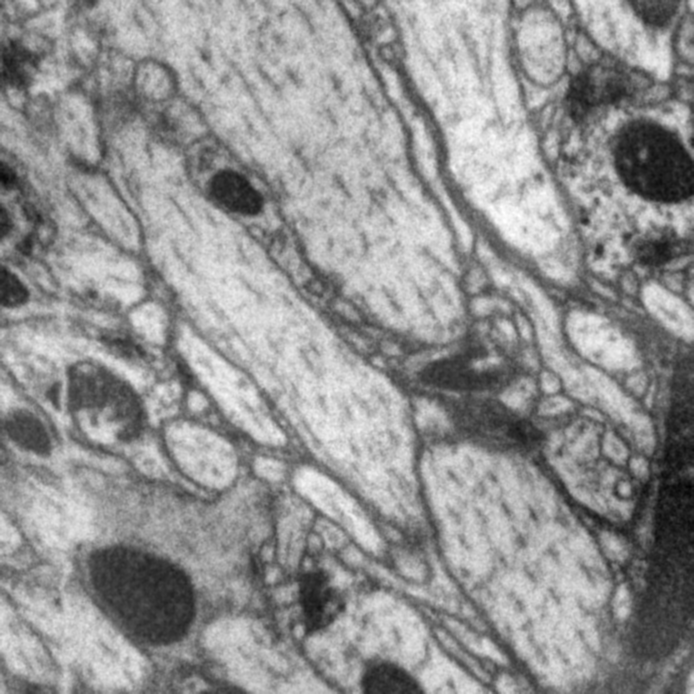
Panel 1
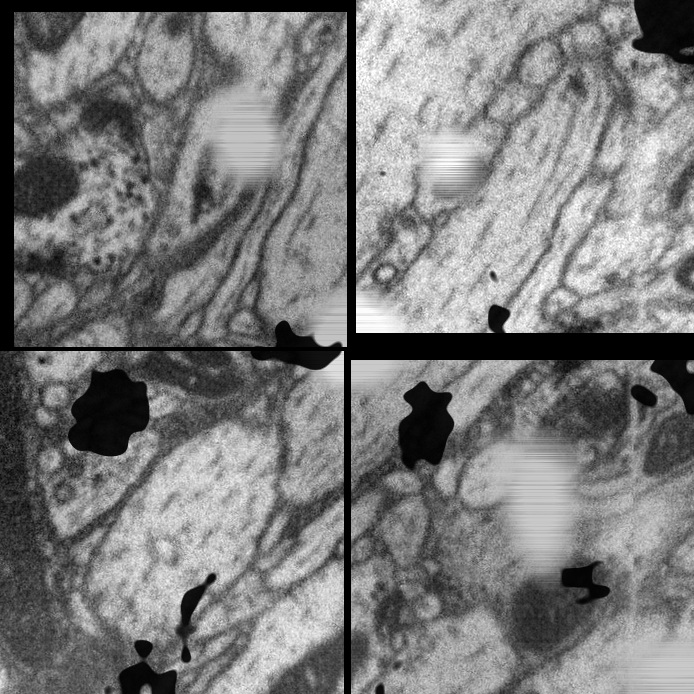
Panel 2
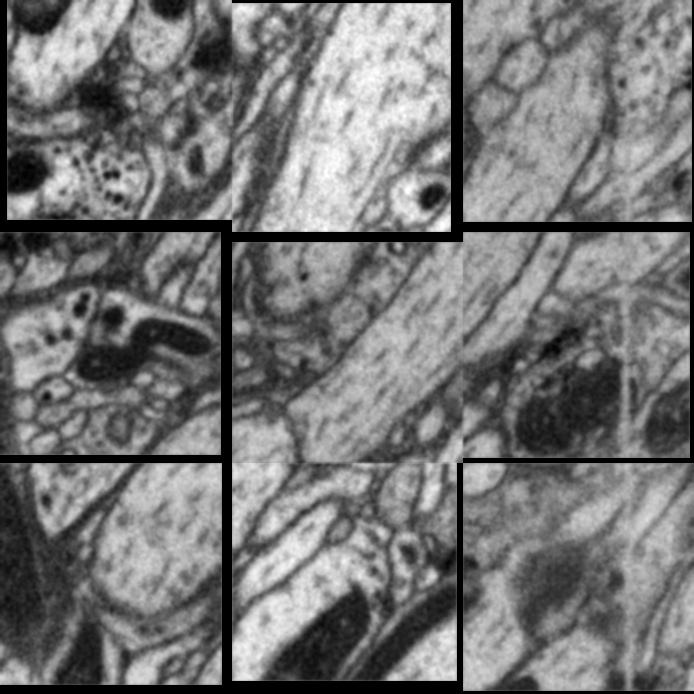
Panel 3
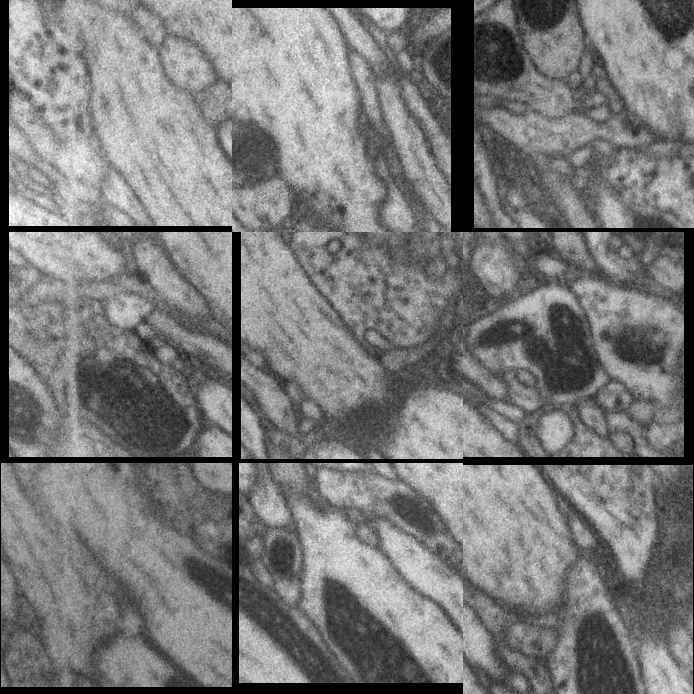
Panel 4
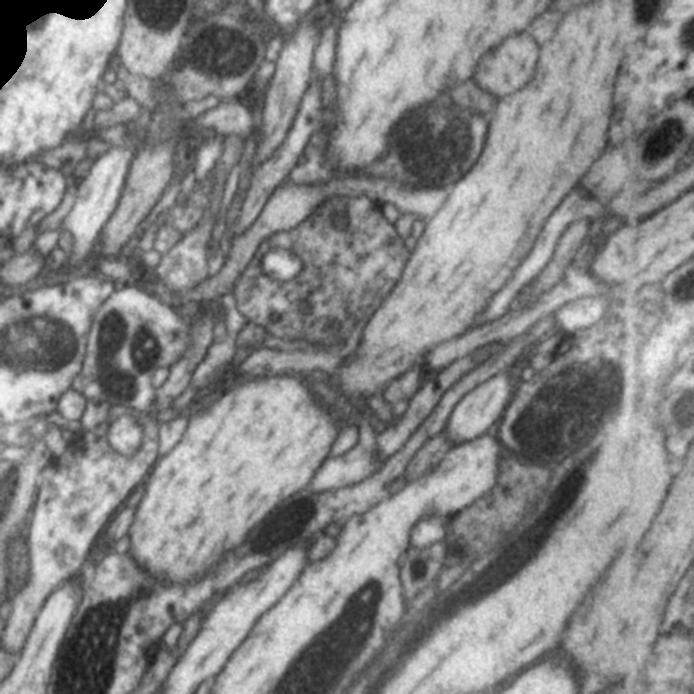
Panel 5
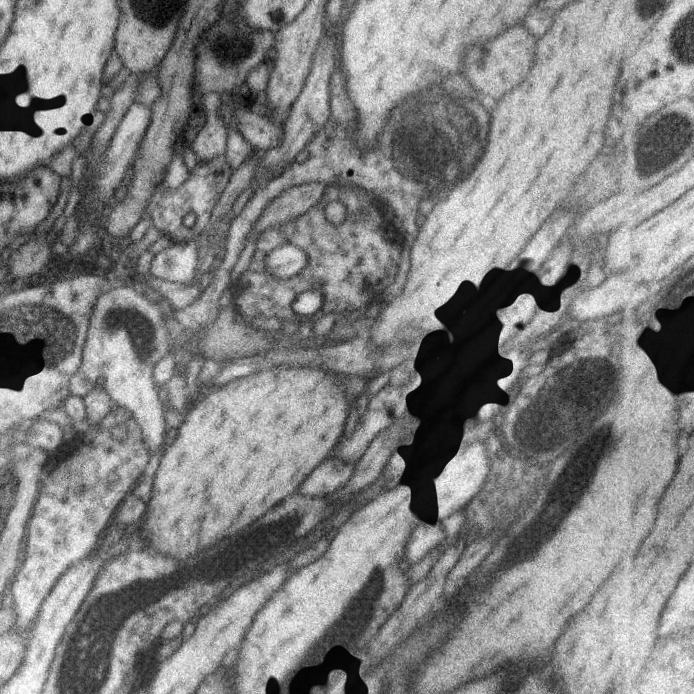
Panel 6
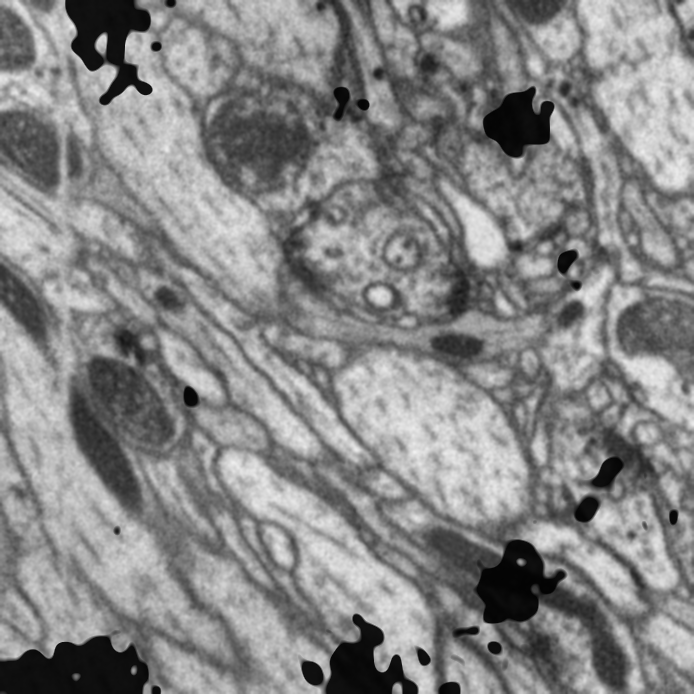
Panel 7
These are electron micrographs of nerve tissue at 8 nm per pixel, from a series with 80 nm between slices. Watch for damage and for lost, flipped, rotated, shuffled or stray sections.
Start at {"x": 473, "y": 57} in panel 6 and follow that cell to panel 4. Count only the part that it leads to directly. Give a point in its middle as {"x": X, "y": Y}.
{"x": 183, "y": 62}

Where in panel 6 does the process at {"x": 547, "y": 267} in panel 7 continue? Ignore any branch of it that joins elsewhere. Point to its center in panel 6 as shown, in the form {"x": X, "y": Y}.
{"x": 177, "y": 264}

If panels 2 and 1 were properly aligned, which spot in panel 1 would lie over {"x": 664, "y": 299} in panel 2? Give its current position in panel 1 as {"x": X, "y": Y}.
{"x": 38, "y": 314}

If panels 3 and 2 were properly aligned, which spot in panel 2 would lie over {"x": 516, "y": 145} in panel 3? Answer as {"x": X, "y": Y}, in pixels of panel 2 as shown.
{"x": 528, "y": 140}

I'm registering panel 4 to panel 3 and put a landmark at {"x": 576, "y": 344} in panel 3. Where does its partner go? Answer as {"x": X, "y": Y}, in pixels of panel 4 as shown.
{"x": 121, "y": 343}

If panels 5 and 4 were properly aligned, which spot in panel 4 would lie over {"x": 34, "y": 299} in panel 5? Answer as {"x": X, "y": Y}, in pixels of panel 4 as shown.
{"x": 648, "y": 293}

